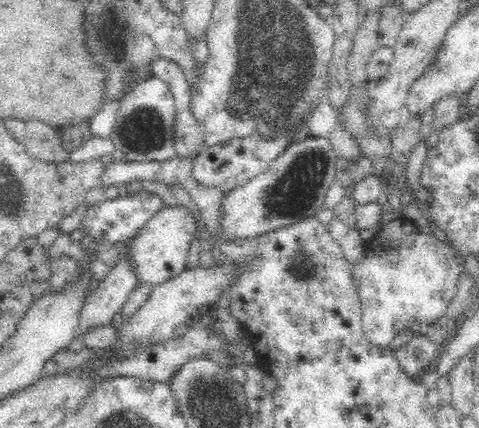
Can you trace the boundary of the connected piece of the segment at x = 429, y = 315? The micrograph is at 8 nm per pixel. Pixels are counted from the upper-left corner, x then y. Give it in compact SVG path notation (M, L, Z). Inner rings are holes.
M402 217L393 220L386 228L369 236L368 252L358 266L351 268L352 280L357 287L361 301L363 331L368 340L375 345L388 345L394 336L414 320L426 321L429 324L441 321L450 302L458 297L460 291L460 274L462 260L456 250L447 241L438 241L424 237L412 223Z

